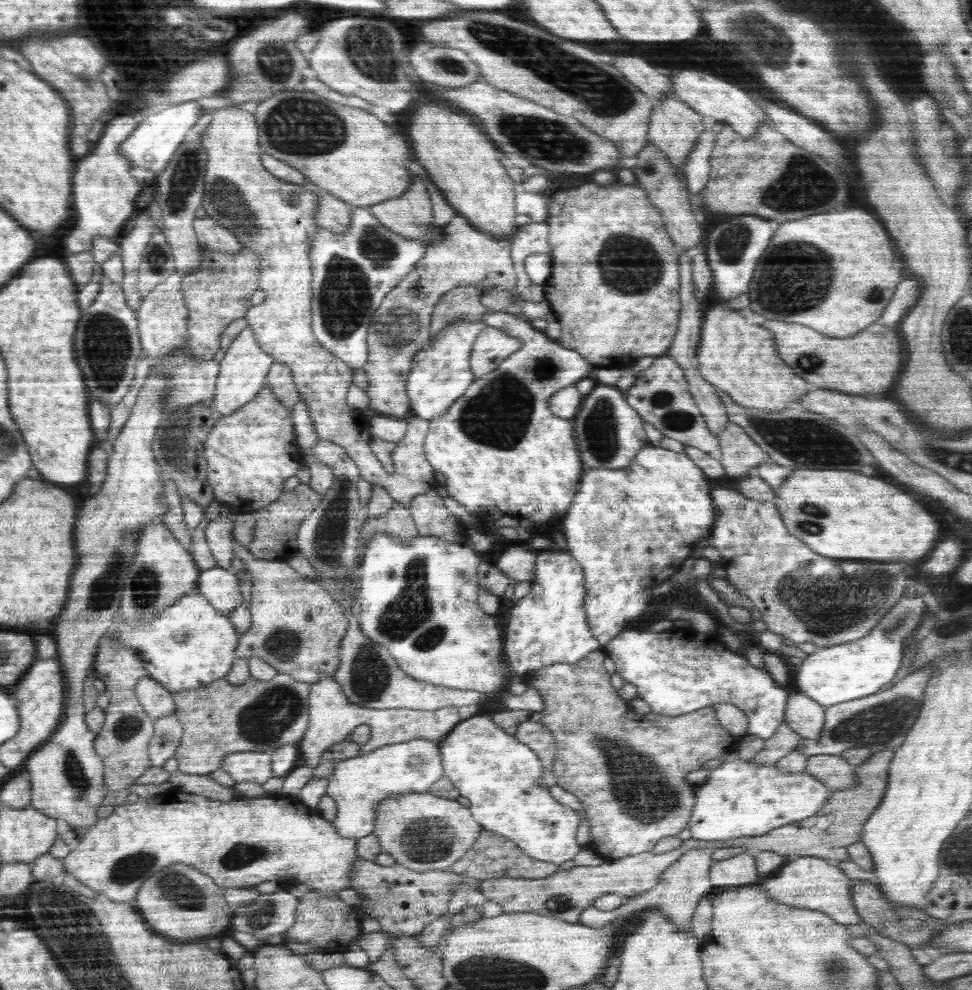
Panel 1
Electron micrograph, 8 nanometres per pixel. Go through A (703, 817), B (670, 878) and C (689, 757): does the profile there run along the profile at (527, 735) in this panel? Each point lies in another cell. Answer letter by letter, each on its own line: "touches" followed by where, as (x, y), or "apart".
A: apart
B: apart
C: touches (555, 751)

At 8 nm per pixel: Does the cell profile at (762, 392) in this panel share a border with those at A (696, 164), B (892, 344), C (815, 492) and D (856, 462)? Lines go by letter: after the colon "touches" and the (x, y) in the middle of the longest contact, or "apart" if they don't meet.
A: apart
B: touches (783, 360)
C: apart
D: touches (753, 407)

